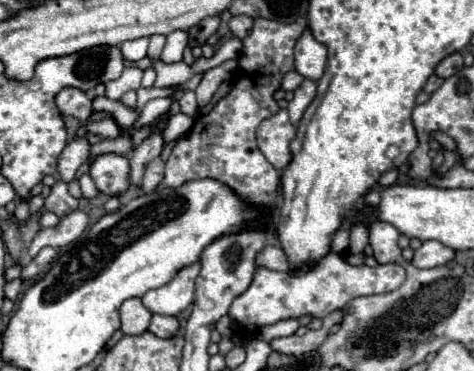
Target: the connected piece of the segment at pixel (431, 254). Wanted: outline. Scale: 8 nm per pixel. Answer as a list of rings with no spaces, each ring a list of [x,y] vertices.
[[[424,242],[416,252],[414,252],[414,260],[416,268],[434,268],[434,266],[442,266],[450,260],[454,260],[454,250],[442,246],[440,242]]]

